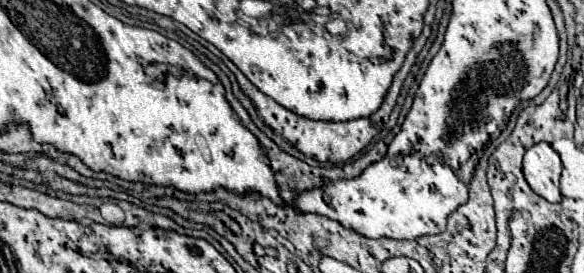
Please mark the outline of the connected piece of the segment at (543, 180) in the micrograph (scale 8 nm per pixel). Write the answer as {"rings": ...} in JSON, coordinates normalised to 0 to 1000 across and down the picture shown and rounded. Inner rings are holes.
{"rings":[[[923,520],[899,557],[896,579],[896,637],[906,667],[909,696],[930,718],[940,740],[961,740],[957,703],[957,645],[961,645],[961,579],[954,557],[937,527]]]}

